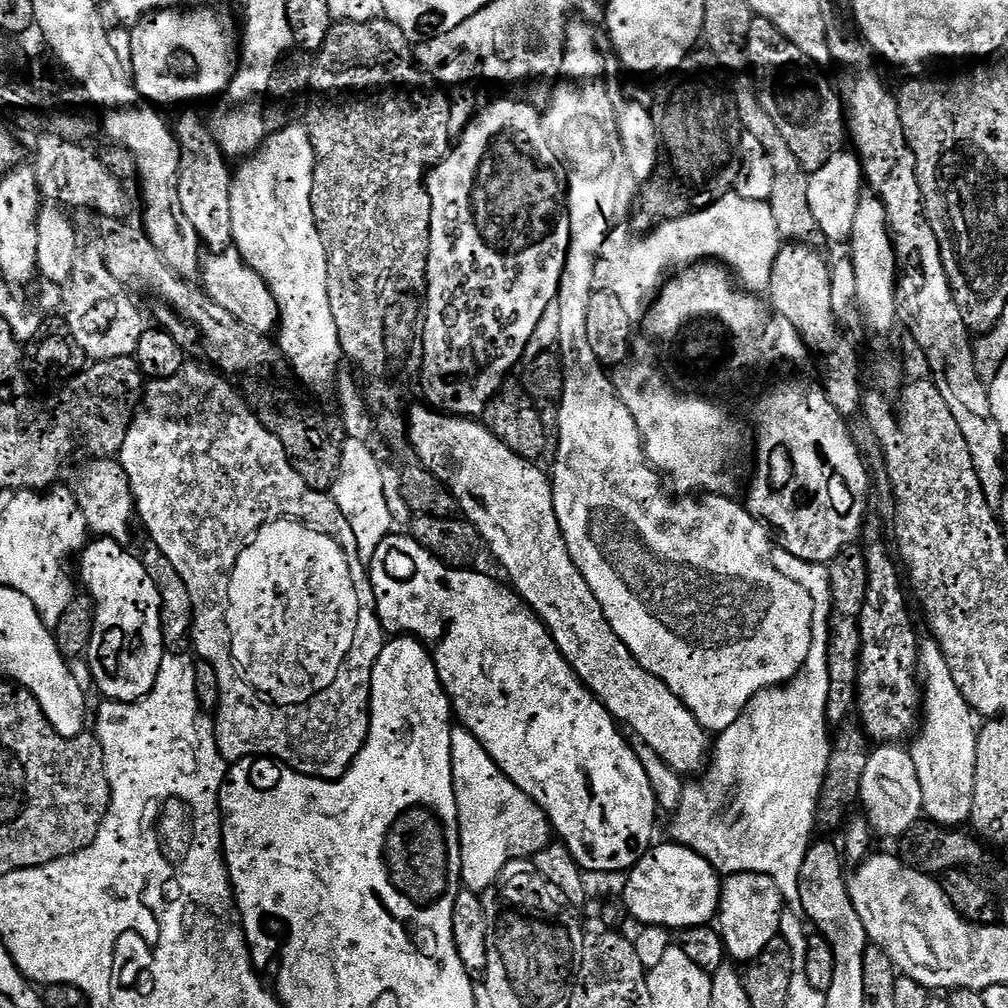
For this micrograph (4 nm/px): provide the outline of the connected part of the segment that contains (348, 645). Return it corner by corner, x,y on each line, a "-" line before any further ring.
275,520
273,524
267,524
249,540
242,550
238,562
232,571
230,578
230,610
228,611
228,625
232,635
230,647
232,659
240,669
245,680
260,693
261,696
272,701
277,706
303,706
311,704
319,698
332,683
338,678
338,674
344,668
346,658
354,646
354,634
358,630
358,590
354,590
354,578
350,576
350,558
344,552
344,548
333,536
300,523
298,520

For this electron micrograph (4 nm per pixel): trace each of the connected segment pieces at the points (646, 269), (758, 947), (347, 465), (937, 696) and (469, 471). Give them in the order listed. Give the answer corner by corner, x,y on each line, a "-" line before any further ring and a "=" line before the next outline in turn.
739,194
726,195
700,212
667,220
647,235
633,238
624,232
613,231
600,251
600,259
596,261
595,289
610,291
621,299
633,322
641,321
647,315
648,307
655,303
669,274
701,262
719,262
734,273
745,291
767,293
774,262
782,247
774,210
770,210
767,200
750,202
750,198
742,198
=
734,872
723,881
720,889
720,911
718,913
718,931
724,940
724,951
741,962
747,962
760,956
770,942
780,934
780,917
784,915
786,905
780,888
766,874
753,872
=
344,441
340,450
340,473
336,485
330,490
338,510
342,510
346,522
350,522
350,530
354,530
354,542
358,542
358,559
365,566
371,565
378,546
394,528
382,484
382,464
376,461
370,449
362,441
=
925,638
919,641
919,645
922,723
915,737
916,742
913,745
911,743
910,751
914,758
914,770
918,770
918,786
922,786
923,815
946,828
960,828
971,821
974,806
974,774
978,762
977,717
966,702
962,690
958,690
948,659
938,642
=
431,406
423,407
416,408
413,412
411,409
406,416
406,440
412,443
417,458
421,460
417,461
425,472
432,472
443,484
448,485
463,519
478,530
490,556
492,552
493,558
504,567
516,595
544,623
552,641
556,643
576,677
603,704
617,724
629,733
632,731
639,743
650,746
650,750
654,750
654,754
658,754
658,758
666,762
666,766
670,766
685,778
703,773
710,760
709,733
704,731
694,714
690,714
678,694
674,694
674,690
670,690
670,686
666,686
662,678
650,674
650,670
641,666
626,642
622,642
622,638
614,634
598,598
594,598
594,590
586,586
586,578
582,578
578,566
574,566
574,558
570,558
570,550
566,550
566,538
554,510
549,473
543,472
539,463
524,460
514,454
514,450
503,444
492,433
491,428
483,423
472,418
450,416

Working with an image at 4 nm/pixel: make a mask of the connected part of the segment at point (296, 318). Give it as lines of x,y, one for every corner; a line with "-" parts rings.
303,123
292,124
289,128
283,128
280,132
271,133
260,145
258,151
251,158
245,159
244,164
239,169
235,169
232,178
232,189
230,190
230,219
234,225
234,234
232,242
242,258
258,272
266,282
273,298
280,308
279,325
276,330
276,343
280,353
285,361
290,362
297,378
306,386
312,388
313,392
324,396
329,390
332,382
335,380
341,362
344,362
344,355
341,350
341,340
338,334
338,322
334,322
334,314
330,310
330,294
328,293
328,255
322,246
322,238
318,234
318,226
314,222
314,210
312,209
312,191
314,190
314,178
316,177
316,152
312,149
312,133

